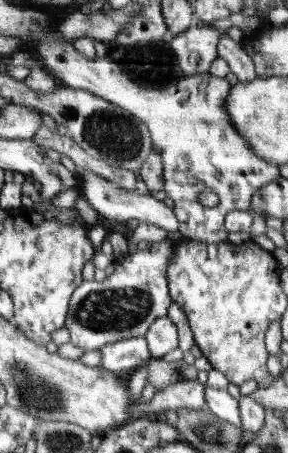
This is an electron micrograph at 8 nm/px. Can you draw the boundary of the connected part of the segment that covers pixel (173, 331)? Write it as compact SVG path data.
M167 316L156 319L149 326L145 338L152 358L164 357L179 347L176 325Z

